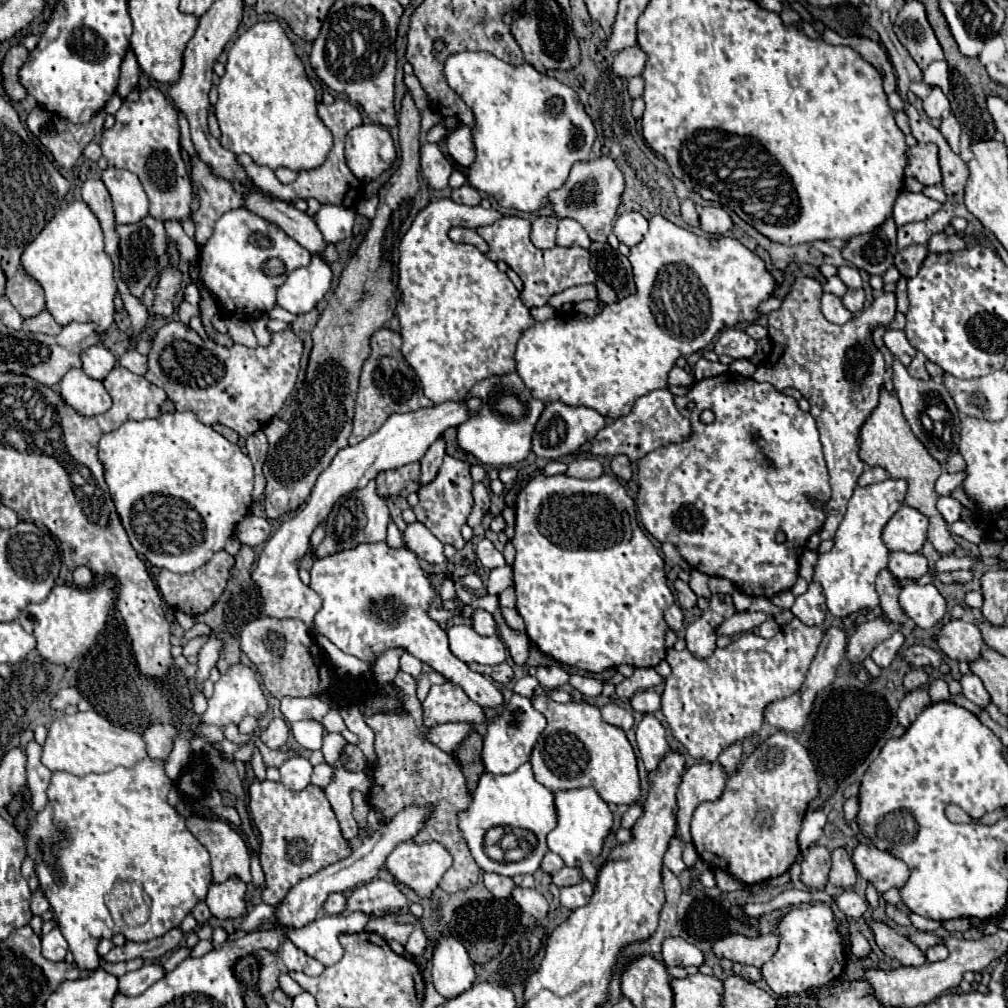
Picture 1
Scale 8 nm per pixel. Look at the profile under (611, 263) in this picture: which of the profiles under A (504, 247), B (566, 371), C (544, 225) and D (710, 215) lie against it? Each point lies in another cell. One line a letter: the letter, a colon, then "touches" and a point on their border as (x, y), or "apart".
A: touches (591, 267)
B: touches (633, 282)
C: apart
D: apart

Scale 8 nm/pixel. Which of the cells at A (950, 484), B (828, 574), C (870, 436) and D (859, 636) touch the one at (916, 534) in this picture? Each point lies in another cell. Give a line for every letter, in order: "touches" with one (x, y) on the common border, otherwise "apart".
A: apart
B: touches (883, 529)
C: touches (923, 514)
D: apart

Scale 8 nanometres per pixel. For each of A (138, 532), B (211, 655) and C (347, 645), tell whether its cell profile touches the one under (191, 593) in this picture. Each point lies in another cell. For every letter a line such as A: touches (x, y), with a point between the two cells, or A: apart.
A: touches (192, 570)
B: apart
C: apart

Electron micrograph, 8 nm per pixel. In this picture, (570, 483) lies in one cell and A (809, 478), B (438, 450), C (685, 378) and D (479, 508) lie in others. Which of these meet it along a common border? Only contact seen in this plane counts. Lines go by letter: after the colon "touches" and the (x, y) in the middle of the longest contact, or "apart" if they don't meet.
A: touches (637, 514)
B: apart
C: apart
D: apart

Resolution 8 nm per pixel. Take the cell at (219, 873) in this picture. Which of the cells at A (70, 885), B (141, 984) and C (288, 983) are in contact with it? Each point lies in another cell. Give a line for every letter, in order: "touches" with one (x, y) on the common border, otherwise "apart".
A: touches (203, 846)
B: apart
C: apart

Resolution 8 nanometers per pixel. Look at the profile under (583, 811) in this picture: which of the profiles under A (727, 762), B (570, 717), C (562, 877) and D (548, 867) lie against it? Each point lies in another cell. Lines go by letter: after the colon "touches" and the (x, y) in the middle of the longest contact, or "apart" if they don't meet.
A: apart
B: touches (587, 786)
C: touches (572, 866)
D: touches (558, 855)

